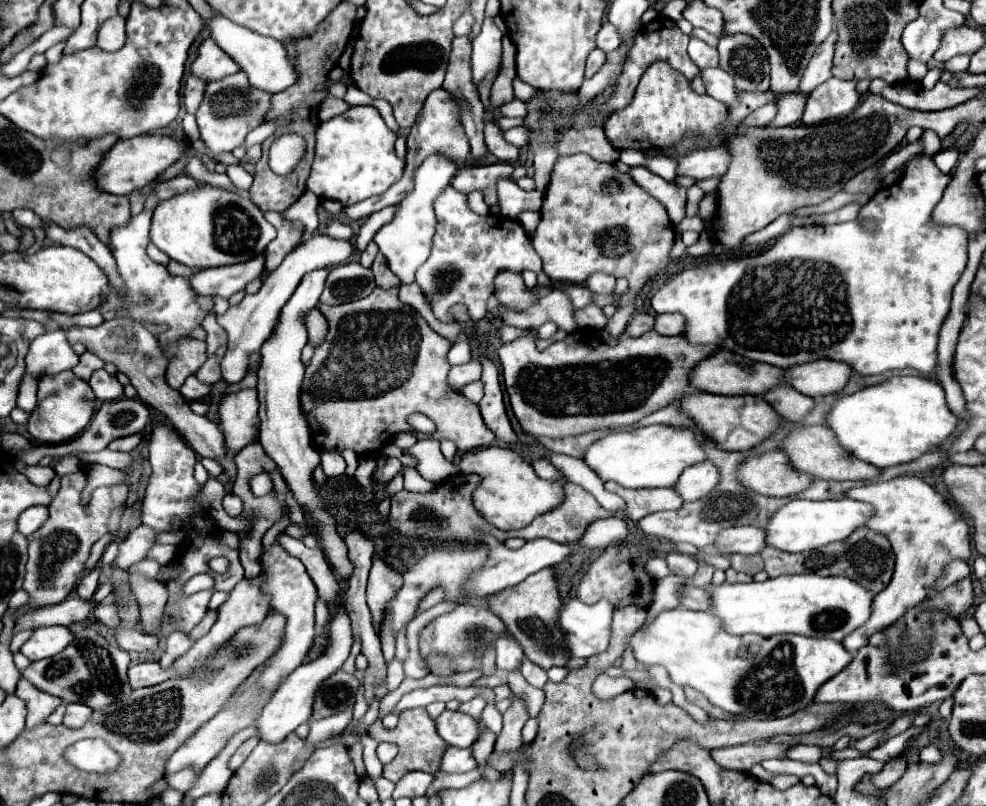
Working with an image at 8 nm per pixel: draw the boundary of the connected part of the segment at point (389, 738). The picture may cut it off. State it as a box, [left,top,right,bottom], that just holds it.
[368,708,448,782]

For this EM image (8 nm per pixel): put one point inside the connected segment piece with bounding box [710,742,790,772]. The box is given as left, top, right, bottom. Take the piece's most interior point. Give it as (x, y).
(740, 758)

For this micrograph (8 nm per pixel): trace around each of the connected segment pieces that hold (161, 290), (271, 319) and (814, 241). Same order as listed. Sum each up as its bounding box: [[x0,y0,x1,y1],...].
[[110,208,206,348],[218,234,356,384],[652,156,968,380]]

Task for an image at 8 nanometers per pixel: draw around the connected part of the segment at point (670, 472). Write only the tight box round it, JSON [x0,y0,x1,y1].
[584,426,706,488]

